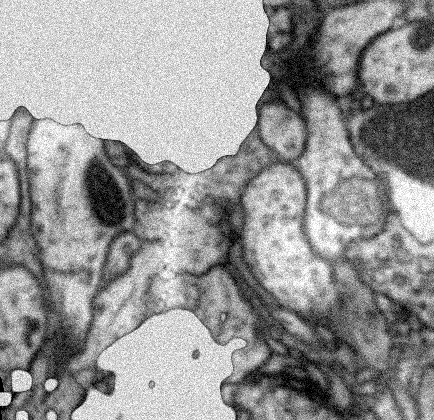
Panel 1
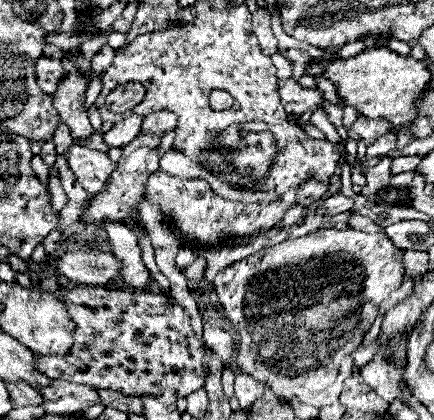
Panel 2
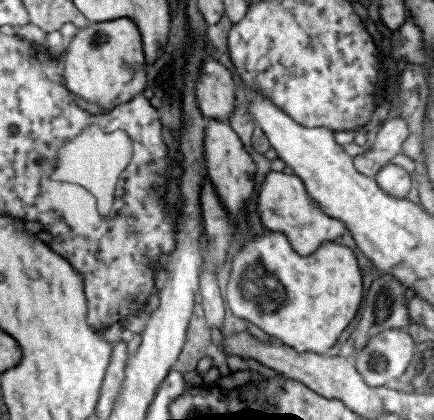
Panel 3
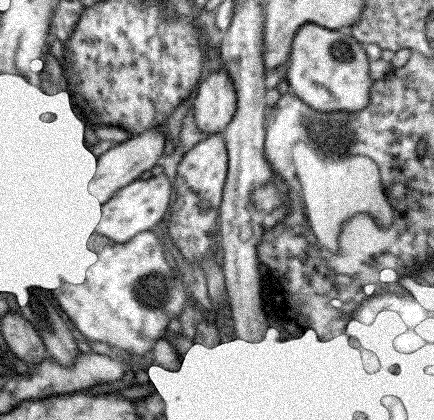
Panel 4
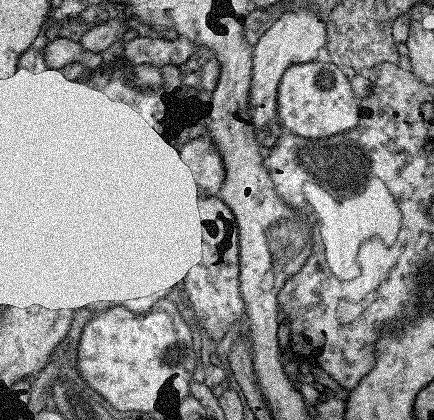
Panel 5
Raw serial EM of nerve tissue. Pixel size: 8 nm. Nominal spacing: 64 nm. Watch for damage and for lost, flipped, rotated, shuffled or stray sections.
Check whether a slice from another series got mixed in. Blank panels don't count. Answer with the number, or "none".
2

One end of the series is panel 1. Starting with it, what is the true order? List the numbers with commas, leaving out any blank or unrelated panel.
1, 5, 4, 3

